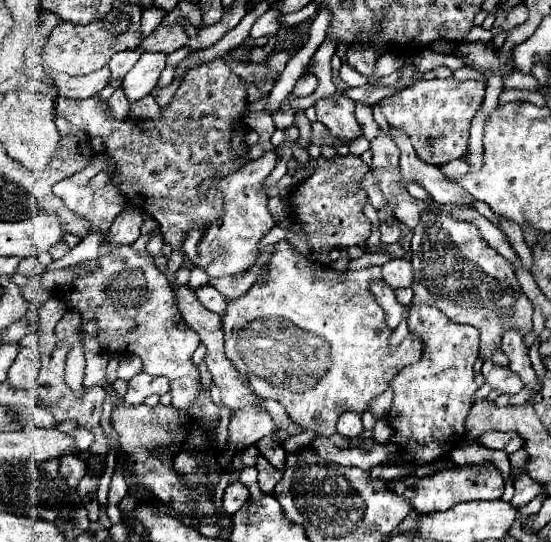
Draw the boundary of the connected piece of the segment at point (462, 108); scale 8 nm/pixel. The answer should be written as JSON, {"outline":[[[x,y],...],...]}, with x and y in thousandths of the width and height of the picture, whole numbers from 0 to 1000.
{"outline":[[[768,146],[713,179],[699,179],[688,194],[706,227],[706,234],[724,238],[746,253],[753,282],[764,297],[779,304],[804,304],[811,297],[833,293],[848,279],[851,231],[862,216],[880,175],[877,149],[829,149],[811,146]]]}

